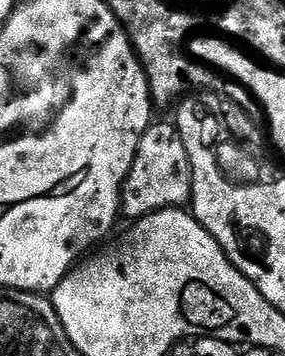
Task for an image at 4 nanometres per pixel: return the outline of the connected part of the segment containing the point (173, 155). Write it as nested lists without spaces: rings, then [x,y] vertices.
[[[152,121],[137,144],[133,168],[129,168],[129,176],[123,185],[121,214],[124,219],[138,220],[158,210],[174,210],[190,203],[193,172],[187,144],[188,139],[179,135],[177,127]]]

